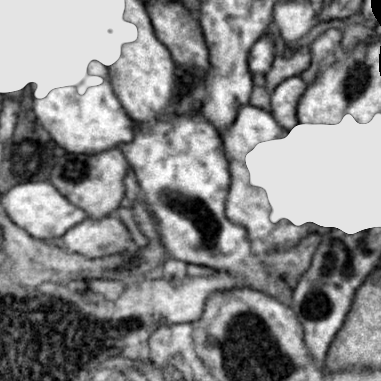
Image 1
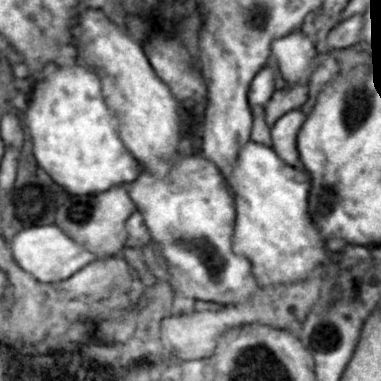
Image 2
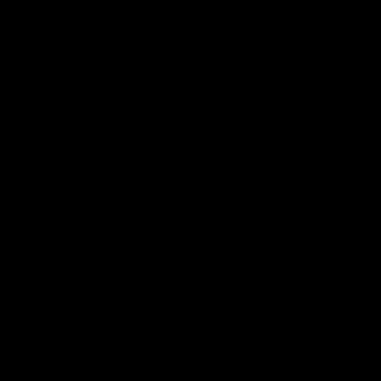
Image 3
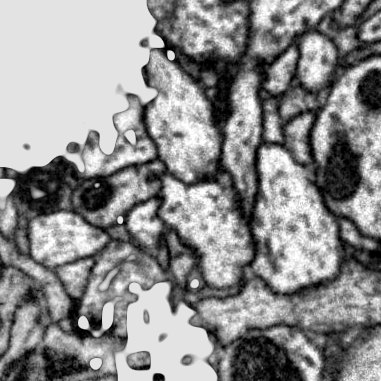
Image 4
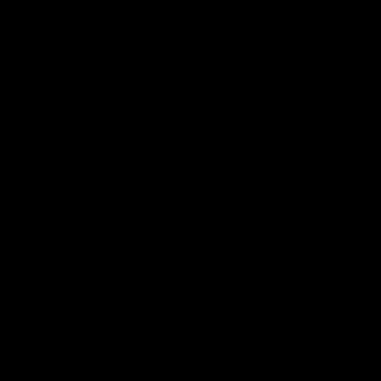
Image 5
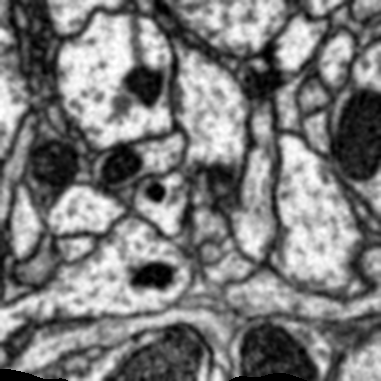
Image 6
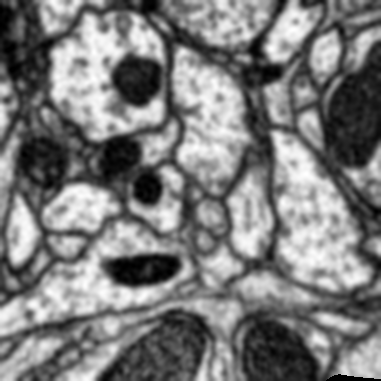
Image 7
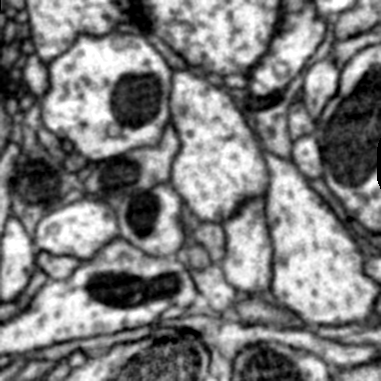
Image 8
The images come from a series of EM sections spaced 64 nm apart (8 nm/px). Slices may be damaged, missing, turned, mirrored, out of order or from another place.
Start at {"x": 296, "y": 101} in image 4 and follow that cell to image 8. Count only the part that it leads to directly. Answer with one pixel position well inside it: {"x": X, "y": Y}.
{"x": 300, "y": 123}

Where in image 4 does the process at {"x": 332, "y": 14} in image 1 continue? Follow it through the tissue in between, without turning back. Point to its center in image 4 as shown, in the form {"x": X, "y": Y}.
{"x": 377, "y": 28}

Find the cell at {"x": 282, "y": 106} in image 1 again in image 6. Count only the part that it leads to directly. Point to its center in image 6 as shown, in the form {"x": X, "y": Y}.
{"x": 315, "y": 126}

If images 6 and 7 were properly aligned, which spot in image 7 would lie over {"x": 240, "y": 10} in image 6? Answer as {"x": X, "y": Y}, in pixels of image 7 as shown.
{"x": 230, "y": 3}

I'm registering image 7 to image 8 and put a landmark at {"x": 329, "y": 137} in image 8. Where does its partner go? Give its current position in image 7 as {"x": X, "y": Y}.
{"x": 333, "y": 112}

